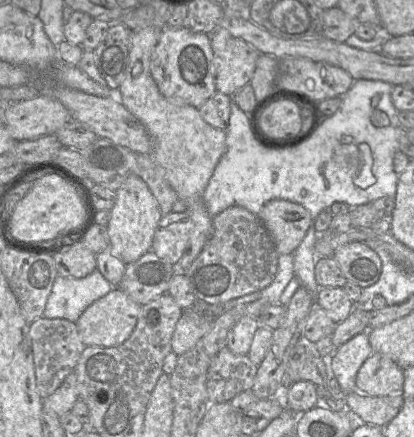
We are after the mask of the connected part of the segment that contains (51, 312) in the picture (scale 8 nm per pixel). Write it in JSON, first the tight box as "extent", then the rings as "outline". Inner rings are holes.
{"extent":[43,269,113,322],"outline":[[[98,269],[83,278],[58,275],[47,299],[43,317],[76,322],[90,305],[113,288]]]}

